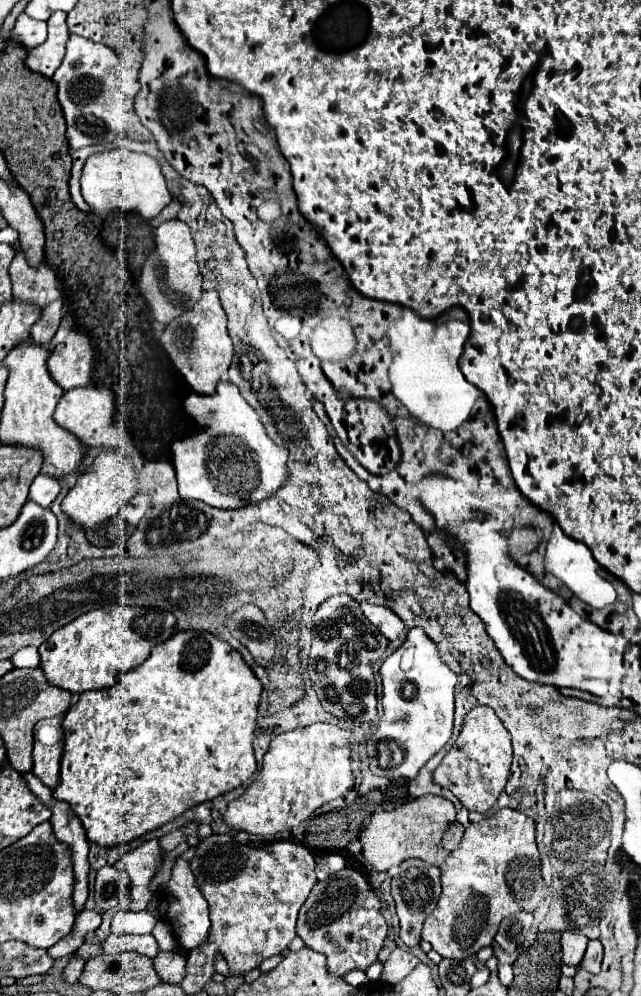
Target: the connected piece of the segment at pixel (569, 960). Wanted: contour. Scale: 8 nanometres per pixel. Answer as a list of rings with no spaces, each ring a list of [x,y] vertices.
[[[572,930],[562,932],[562,960],[564,960],[564,964],[578,966],[584,958],[586,944],[588,944],[588,938],[584,934],[572,932]]]

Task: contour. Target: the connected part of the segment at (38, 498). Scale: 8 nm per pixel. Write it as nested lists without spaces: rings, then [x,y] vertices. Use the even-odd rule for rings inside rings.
[[[38,474],[30,486],[30,500],[42,508],[48,508],[56,500],[58,492],[60,492],[60,484],[56,478]]]

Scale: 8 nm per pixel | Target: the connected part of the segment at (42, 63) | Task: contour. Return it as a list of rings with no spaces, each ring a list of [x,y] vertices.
[[[54,12],[48,20],[48,38],[40,46],[32,48],[26,58],[26,66],[32,72],[38,72],[46,78],[52,78],[58,64],[62,62],[62,56],[66,54],[66,42],[70,38],[68,26],[66,26],[66,12]]]

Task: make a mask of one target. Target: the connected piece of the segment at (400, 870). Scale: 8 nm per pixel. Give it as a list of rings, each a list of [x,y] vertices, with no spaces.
[[[408,858],[406,862],[398,864],[390,872],[392,878],[392,896],[396,902],[396,912],[400,918],[400,938],[408,948],[418,948],[420,944],[420,930],[424,918],[436,908],[440,898],[440,868],[422,862],[418,858]]]

